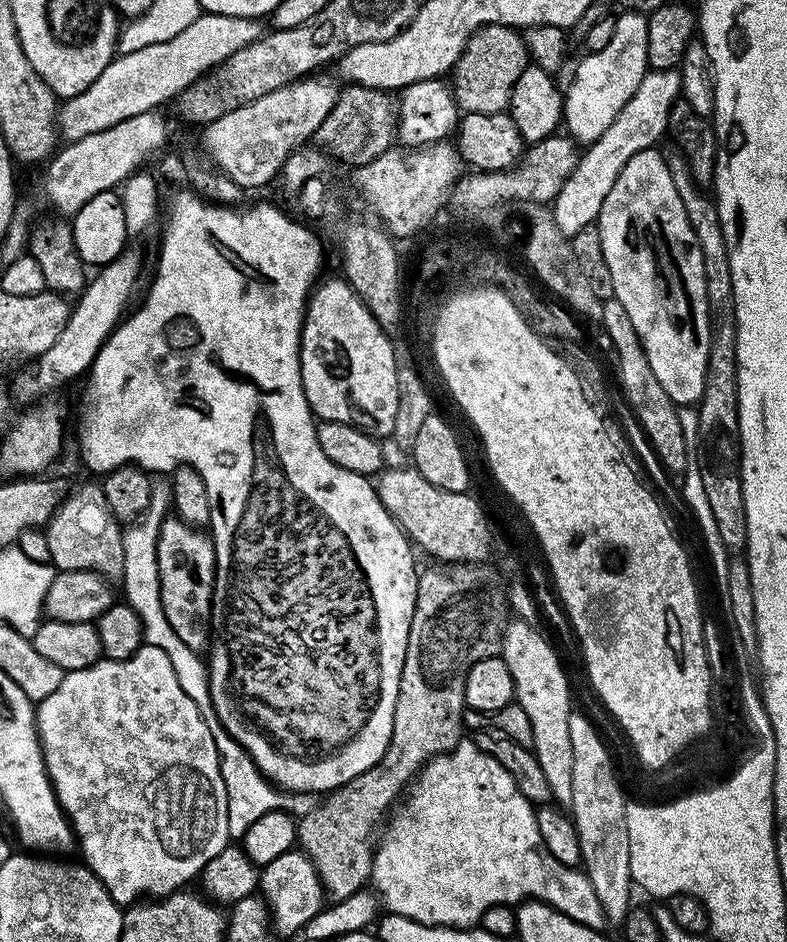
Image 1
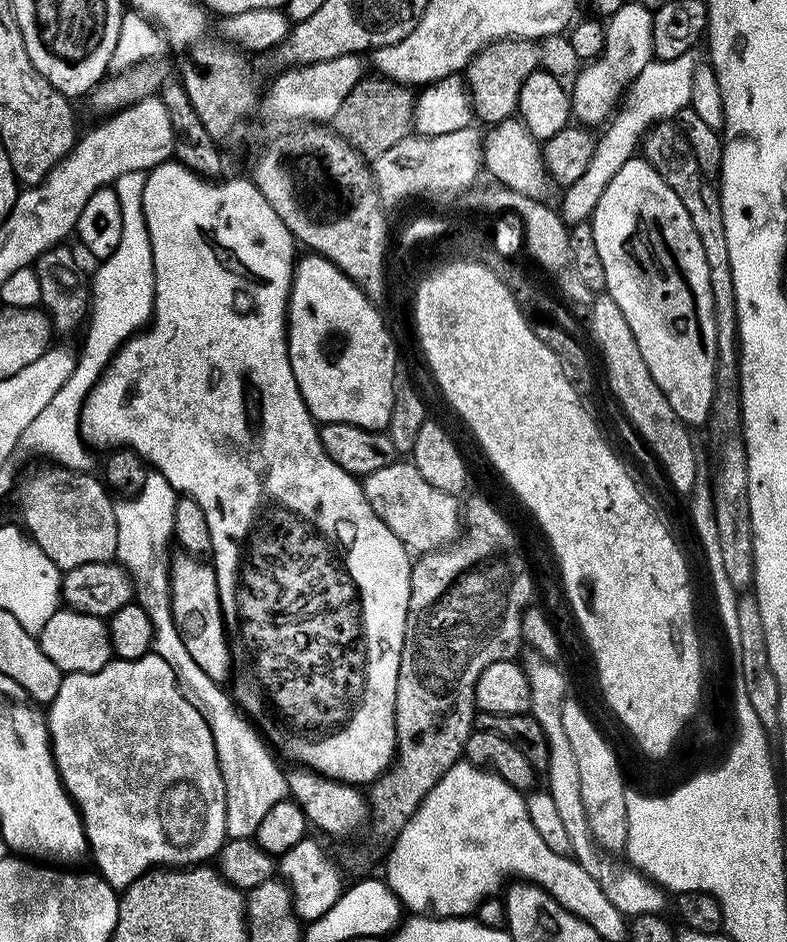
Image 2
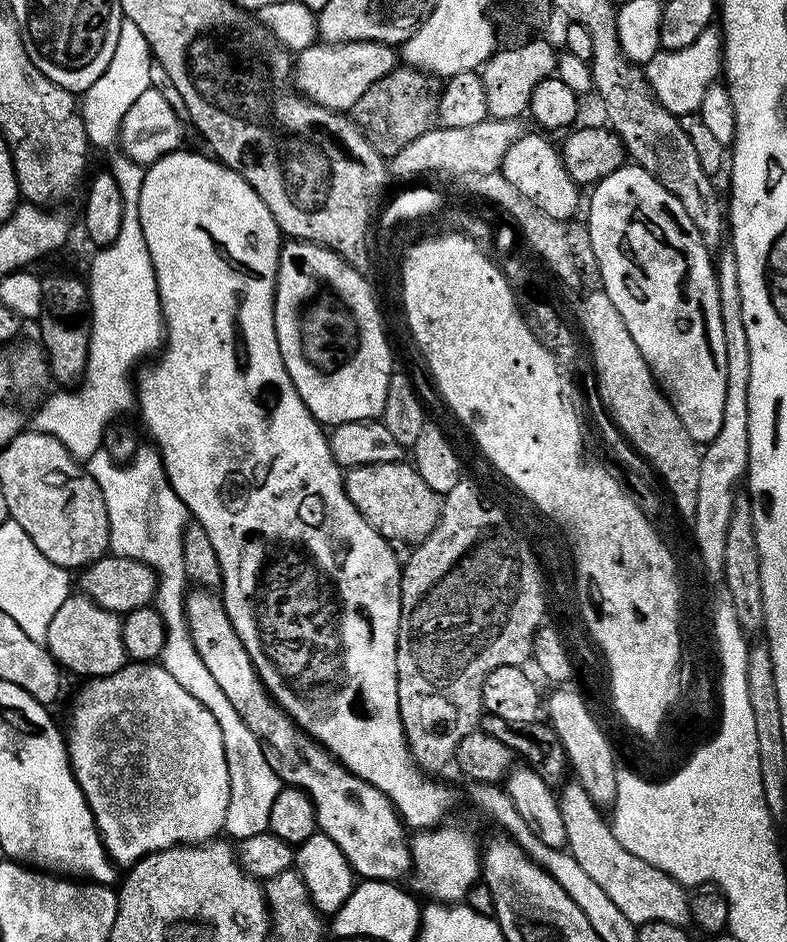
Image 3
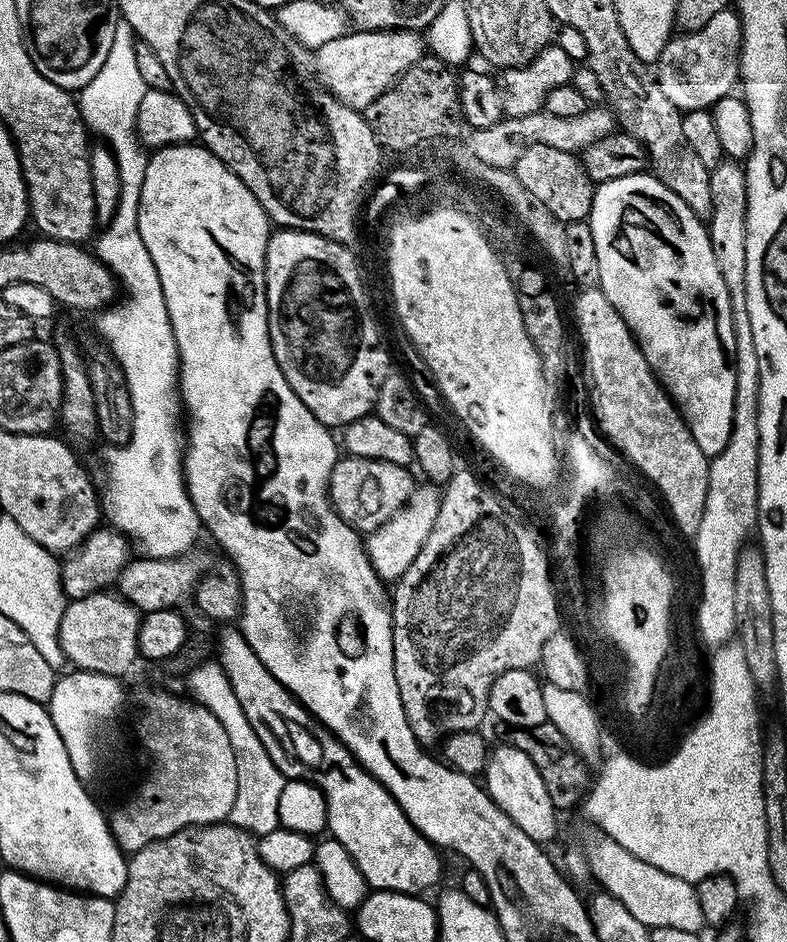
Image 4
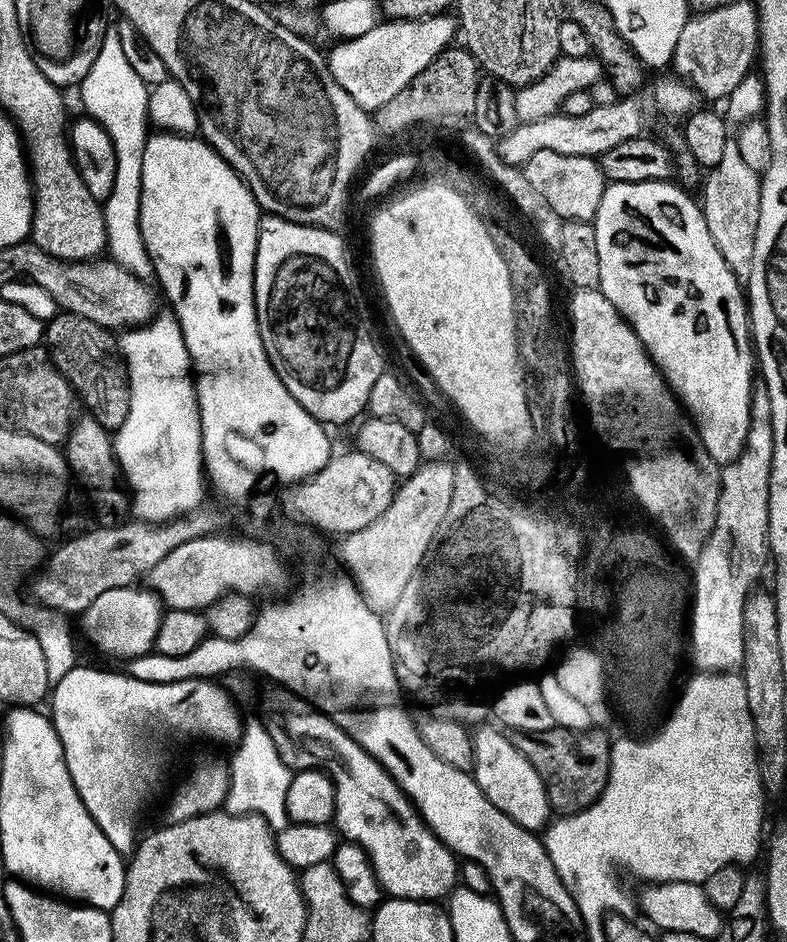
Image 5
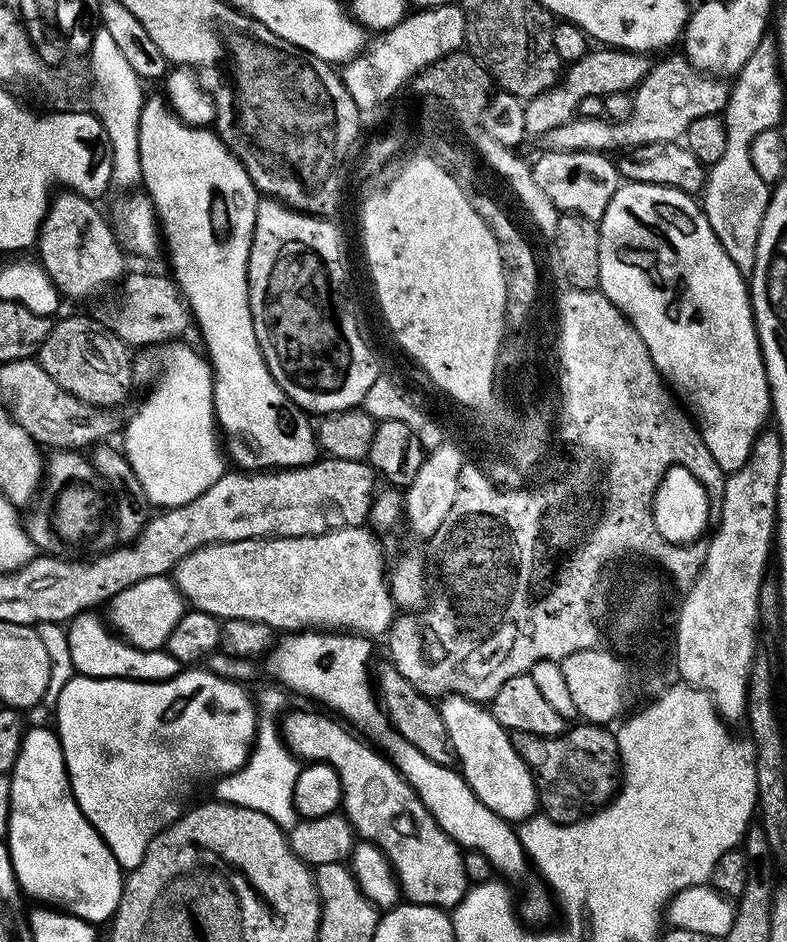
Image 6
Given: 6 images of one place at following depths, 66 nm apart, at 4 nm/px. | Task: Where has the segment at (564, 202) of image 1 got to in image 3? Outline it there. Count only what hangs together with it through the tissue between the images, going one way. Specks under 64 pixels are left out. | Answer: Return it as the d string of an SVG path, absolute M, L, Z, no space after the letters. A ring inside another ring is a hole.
M713 26L702 30L702 34L698 34L698 38L694 38L694 42L682 50L656 52L654 58L643 65L643 70L656 101L674 115L682 117L699 113L706 90L721 79L723 67L724 38L721 29Z

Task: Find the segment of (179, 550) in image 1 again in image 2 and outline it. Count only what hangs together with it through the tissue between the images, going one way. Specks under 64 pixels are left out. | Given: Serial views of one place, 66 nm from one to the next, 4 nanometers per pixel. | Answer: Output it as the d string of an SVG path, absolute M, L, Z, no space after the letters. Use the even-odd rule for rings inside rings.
M180 550L177 553L177 556L175 553L171 557L168 573L172 613L174 622L178 626L178 634L182 634L182 646L186 646L190 658L198 662L201 670L206 670L211 680L227 681L234 668L234 657L228 630L224 627L216 569L211 563L205 562L201 557L191 556L189 552Z

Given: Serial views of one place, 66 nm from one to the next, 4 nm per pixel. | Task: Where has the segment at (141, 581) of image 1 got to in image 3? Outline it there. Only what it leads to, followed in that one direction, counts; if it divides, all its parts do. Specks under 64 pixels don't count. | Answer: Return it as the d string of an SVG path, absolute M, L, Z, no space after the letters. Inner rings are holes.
M141 447L127 467L117 467L120 469L116 472L116 480L120 483L121 492L116 496L116 504L114 500L108 546L115 555L134 558L149 564L156 571L158 583L154 607L166 630L162 653L164 669L174 674L185 696L191 696L197 705L201 704L212 715L211 723L216 724L222 732L222 746L225 747L230 776L230 804L226 810L223 831L233 841L248 840L251 836L262 835L267 828L269 831L282 781L266 762L260 739L253 734L250 726L246 726L246 722L242 722L242 718L238 718L238 710L234 710L226 693L218 690L218 682L214 682L210 670L206 670L206 662L198 658L198 650L194 650L194 638L190 638L184 601L190 581L184 574L182 554L184 530L190 523L190 513L182 498L178 498L170 486L164 459L155 447L147 447Z

